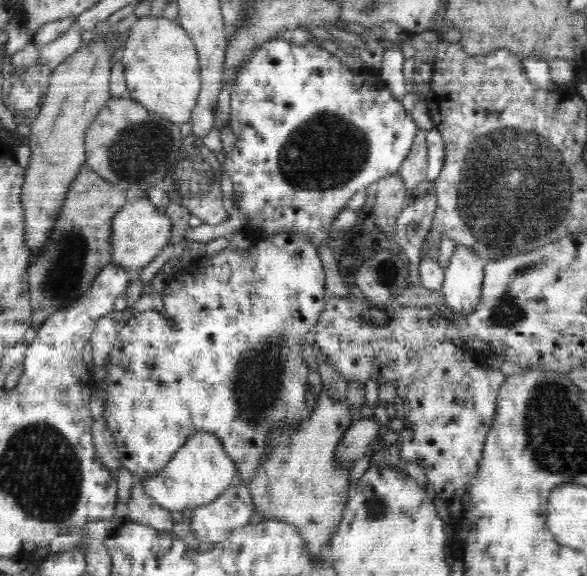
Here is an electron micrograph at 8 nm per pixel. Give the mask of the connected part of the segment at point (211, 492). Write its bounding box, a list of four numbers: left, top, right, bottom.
[136,432,237,510]

